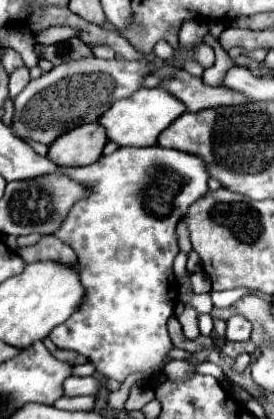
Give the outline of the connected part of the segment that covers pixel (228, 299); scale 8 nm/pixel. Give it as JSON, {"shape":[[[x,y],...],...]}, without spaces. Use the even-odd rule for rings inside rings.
{"shape":[[[237,287],[233,291],[211,291],[211,299],[213,299],[213,305],[217,307],[229,307],[233,305],[237,299],[241,299],[243,295],[247,295],[251,289],[243,289],[243,287]]]}

